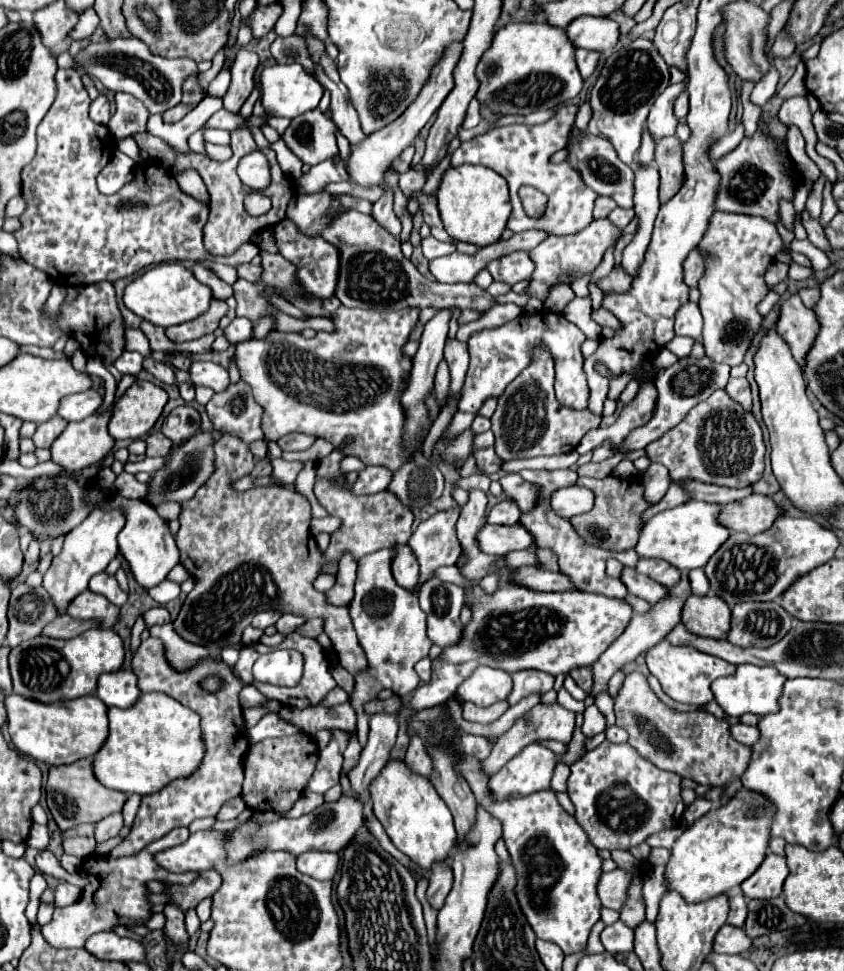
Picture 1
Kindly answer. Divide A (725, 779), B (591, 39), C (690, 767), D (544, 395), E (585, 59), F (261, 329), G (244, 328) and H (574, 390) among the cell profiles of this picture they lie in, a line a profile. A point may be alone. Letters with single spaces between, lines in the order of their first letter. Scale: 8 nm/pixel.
A C
B
D
E
F
G
H

